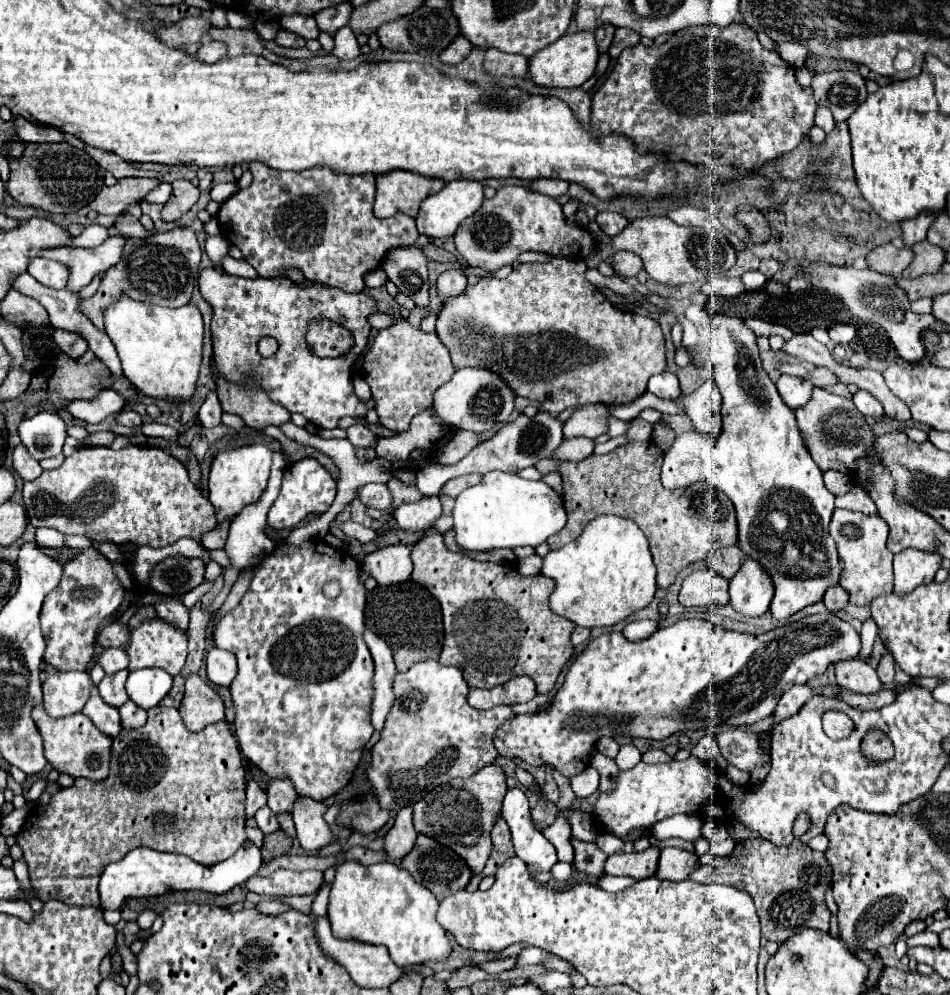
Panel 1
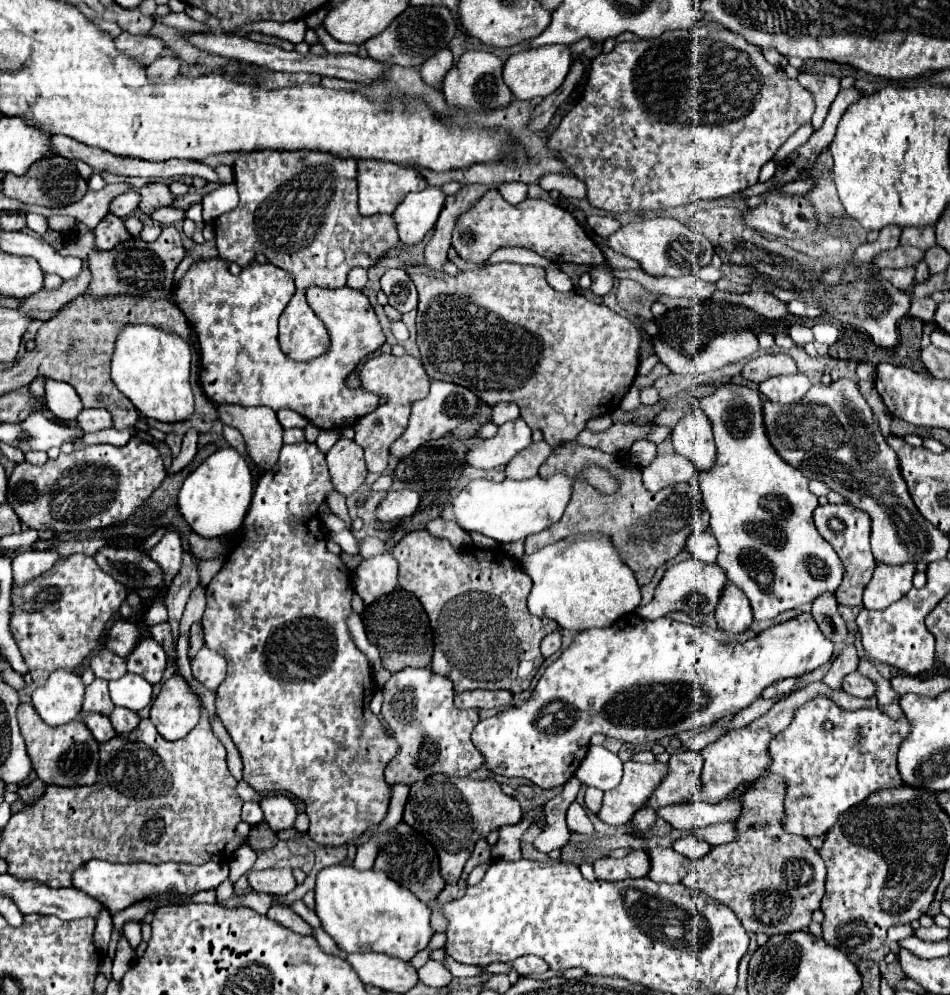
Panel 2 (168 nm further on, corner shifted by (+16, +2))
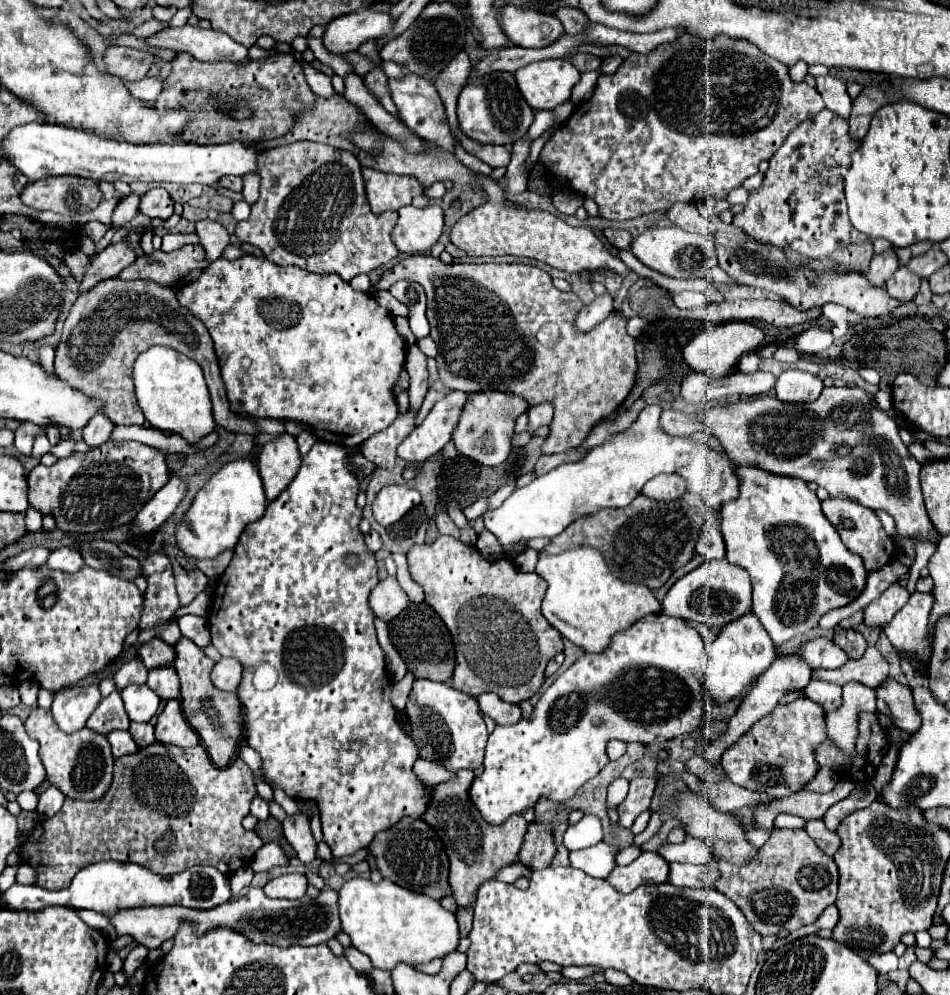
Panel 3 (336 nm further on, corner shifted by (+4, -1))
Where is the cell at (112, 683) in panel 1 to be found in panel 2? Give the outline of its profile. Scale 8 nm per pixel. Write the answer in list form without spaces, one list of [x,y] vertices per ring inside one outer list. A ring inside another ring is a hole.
[[[96,678],[90,686],[86,686],[86,694],[84,694],[84,704],[82,704],[82,714],[102,714],[102,716],[110,716],[114,710],[114,704],[108,696],[108,682]]]

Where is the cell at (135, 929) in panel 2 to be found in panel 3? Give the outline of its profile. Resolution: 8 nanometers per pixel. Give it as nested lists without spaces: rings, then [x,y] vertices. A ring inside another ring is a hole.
[[[136,945],[136,947],[130,951],[130,955],[124,959],[124,973],[130,977],[130,975],[144,963],[146,955],[148,955],[148,947]]]

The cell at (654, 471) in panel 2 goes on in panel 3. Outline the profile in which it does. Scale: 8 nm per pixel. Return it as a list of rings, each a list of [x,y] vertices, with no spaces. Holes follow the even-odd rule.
[[[662,473],[662,475],[656,475],[654,479],[650,479],[644,485],[642,493],[652,499],[672,501],[686,493],[686,479],[680,477],[678,473]]]

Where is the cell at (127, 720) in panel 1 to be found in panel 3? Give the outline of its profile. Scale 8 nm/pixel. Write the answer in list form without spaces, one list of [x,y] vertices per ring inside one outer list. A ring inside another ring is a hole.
[[[130,723],[130,735],[132,735],[132,739],[136,741],[136,745],[138,747],[146,747],[148,743],[154,743],[156,739],[154,739],[154,727],[152,727],[152,723]]]

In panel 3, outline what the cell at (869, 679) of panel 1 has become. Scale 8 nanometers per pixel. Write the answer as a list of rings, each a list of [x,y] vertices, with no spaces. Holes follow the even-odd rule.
[[[888,677],[878,687],[874,687],[874,691],[878,711],[888,715],[894,727],[900,727],[908,733],[914,733],[916,727],[920,727],[920,715],[914,711],[910,687],[900,685],[896,679]]]

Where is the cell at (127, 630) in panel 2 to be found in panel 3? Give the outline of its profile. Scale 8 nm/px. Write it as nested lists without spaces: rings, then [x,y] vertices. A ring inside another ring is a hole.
[[[152,639],[144,645],[138,645],[138,657],[148,669],[158,667],[160,663],[172,663],[174,655],[176,653],[172,651],[172,647],[162,639]]]

